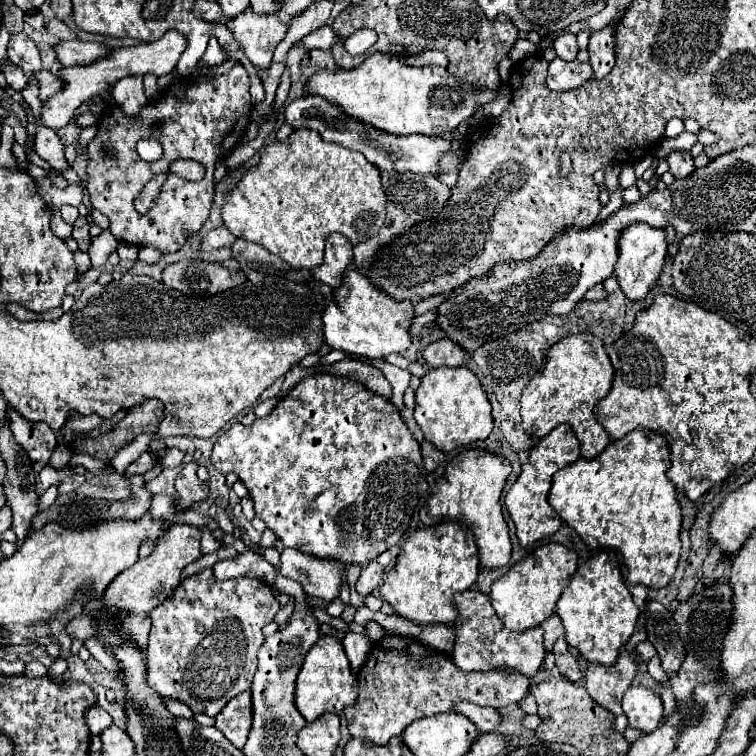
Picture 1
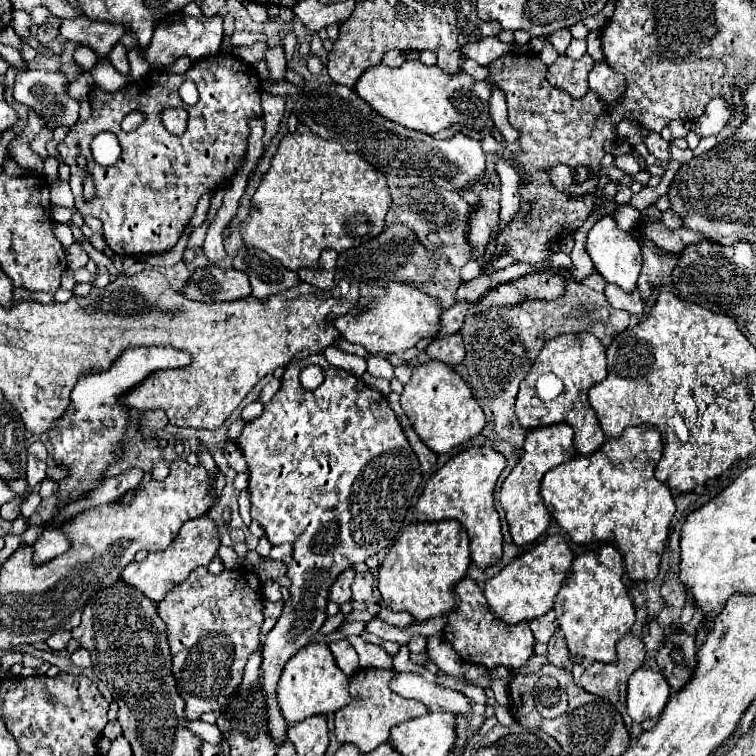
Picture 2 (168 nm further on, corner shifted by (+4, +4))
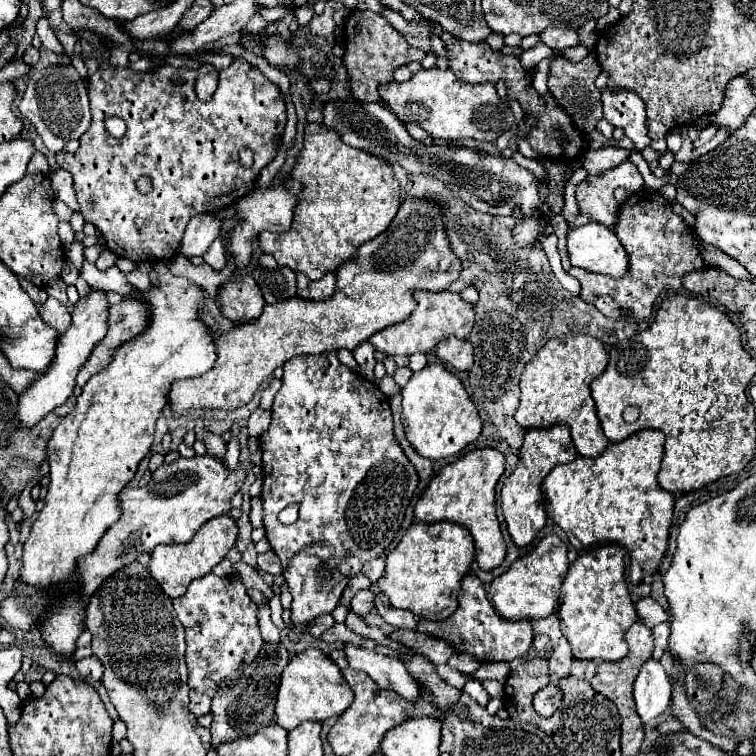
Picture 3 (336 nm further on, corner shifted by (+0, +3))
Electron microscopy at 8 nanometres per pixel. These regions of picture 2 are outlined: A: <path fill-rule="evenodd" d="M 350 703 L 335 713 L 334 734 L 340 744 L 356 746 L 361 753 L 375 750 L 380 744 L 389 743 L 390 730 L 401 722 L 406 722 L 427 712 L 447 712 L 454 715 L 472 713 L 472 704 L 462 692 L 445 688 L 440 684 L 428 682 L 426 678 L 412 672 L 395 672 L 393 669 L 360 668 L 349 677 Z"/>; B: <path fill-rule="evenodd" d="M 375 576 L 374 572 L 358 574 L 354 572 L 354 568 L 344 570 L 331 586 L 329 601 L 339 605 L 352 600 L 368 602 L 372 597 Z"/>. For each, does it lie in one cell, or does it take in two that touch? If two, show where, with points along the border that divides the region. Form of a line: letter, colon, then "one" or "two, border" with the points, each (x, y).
A: two, border (395, 672), (389, 680), (389, 687), (403, 697), (418, 699), (429, 710)
B: two, border (356, 573), (350, 587), (352, 599)

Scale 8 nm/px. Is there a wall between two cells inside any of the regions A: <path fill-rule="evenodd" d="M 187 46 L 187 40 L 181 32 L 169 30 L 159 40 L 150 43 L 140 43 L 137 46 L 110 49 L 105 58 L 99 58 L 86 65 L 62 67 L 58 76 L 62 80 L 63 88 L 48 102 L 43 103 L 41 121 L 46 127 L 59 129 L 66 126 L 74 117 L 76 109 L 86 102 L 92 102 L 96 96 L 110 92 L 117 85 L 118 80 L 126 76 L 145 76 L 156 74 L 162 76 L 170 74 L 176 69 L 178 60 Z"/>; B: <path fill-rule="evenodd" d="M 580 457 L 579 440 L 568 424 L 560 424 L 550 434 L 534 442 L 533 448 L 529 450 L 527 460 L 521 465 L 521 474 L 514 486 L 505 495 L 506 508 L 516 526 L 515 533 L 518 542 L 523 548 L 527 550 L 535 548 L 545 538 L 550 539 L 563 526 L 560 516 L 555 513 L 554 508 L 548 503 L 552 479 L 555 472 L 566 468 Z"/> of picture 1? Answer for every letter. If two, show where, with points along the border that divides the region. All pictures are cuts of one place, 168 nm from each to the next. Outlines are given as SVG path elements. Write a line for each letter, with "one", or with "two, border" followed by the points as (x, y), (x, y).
A: one
B: one

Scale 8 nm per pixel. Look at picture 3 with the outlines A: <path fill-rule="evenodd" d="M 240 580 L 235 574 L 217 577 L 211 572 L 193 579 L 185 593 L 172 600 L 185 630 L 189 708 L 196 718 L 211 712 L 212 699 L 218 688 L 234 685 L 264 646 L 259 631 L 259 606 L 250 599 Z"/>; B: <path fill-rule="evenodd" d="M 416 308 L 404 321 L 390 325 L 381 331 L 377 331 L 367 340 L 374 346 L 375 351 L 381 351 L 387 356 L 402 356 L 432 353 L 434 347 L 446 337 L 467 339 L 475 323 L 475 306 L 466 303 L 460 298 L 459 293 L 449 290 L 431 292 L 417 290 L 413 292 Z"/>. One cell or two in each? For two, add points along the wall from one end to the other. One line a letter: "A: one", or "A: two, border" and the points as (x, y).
A: one
B: one

